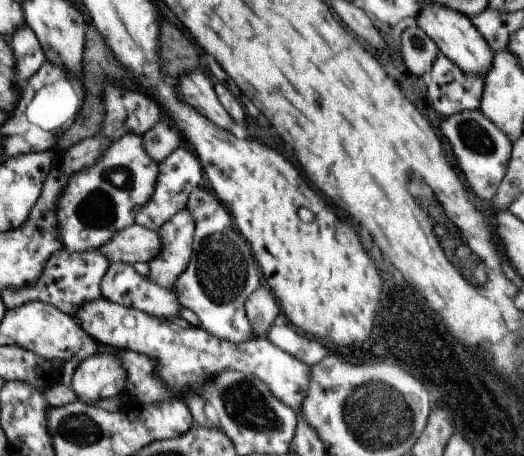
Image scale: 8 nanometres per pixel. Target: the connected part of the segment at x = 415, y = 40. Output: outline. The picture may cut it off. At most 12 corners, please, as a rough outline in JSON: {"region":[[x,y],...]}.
{"region":[[417,25],[400,33],[406,69],[419,77],[440,53]]}

